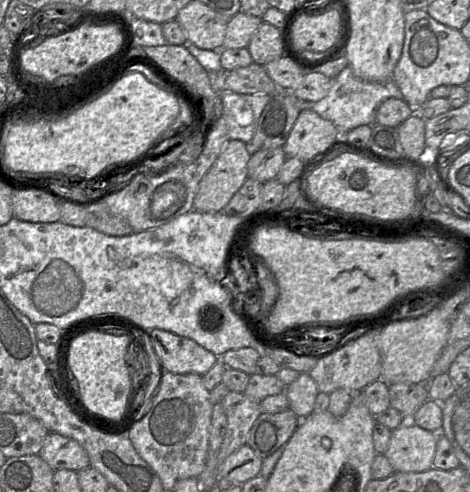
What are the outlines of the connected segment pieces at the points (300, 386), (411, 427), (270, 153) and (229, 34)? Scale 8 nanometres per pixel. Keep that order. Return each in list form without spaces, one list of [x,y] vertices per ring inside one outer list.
[[[300,373],[299,377],[285,389],[289,409],[300,419],[313,412],[318,393],[318,387],[308,373]]]
[[[408,420],[392,430],[384,455],[395,472],[422,472],[433,467],[438,434]]]
[[[282,147],[253,152],[248,164],[248,177],[261,183],[275,179],[286,160]]]
[[[238,12],[228,22],[222,48],[247,48],[262,22],[260,17]]]

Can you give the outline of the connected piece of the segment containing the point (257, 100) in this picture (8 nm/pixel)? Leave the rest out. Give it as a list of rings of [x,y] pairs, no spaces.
[[[222,92],[221,115],[225,121],[228,139],[249,143],[269,101],[270,96],[267,94]]]

